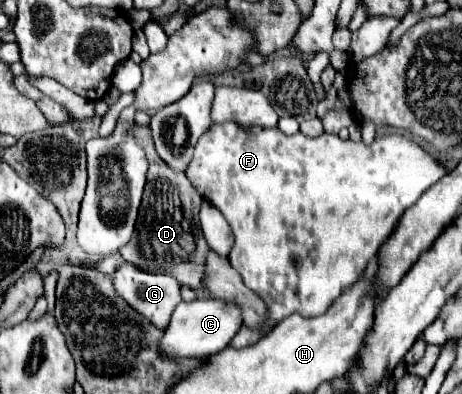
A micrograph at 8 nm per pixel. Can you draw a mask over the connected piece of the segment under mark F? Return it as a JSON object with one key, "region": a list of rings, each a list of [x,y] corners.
{"region":[[[221,122],[221,124],[211,124],[211,128],[199,138],[199,142],[195,144],[195,154],[193,154],[193,160],[189,162],[187,170],[185,170],[189,182],[193,184],[193,188],[205,198],[205,200],[211,200],[225,216],[225,220],[229,222],[231,230],[233,230],[233,246],[231,246],[231,252],[229,252],[229,262],[231,266],[241,274],[243,282],[247,288],[251,288],[265,304],[267,304],[267,322],[263,322],[257,328],[249,328],[249,326],[241,326],[239,332],[235,334],[235,338],[231,340],[231,346],[235,348],[243,348],[243,346],[249,346],[249,344],[255,344],[259,342],[259,338],[263,338],[269,328],[275,328],[285,316],[289,314],[301,314],[305,318],[311,318],[311,316],[319,316],[323,314],[331,302],[349,286],[353,286],[363,274],[365,274],[365,268],[367,264],[377,256],[379,252],[379,246],[381,242],[393,232],[395,224],[399,222],[401,214],[413,206],[419,196],[431,188],[437,180],[441,180],[445,176],[445,170],[415,142],[411,142],[409,138],[405,136],[399,136],[399,134],[389,134],[389,136],[377,136],[373,140],[371,146],[365,146],[363,142],[351,142],[351,140],[341,140],[339,136],[335,134],[321,134],[317,138],[309,138],[301,132],[293,134],[293,136],[287,136],[283,134],[279,128],[261,128],[261,126],[241,126],[237,122]]]}

